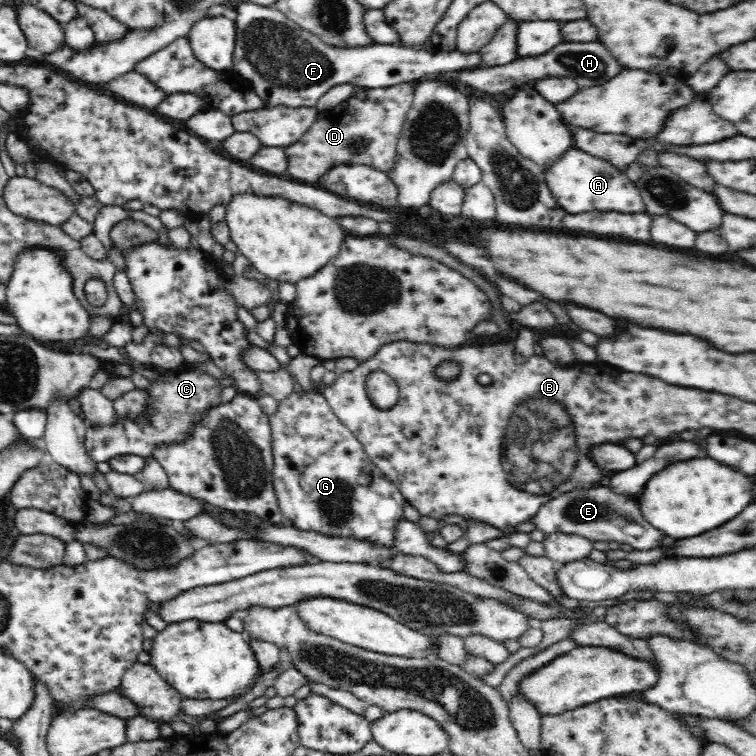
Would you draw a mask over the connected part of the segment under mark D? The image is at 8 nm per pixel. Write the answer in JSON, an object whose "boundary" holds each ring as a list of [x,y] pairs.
{"boundary":[[[408,83],[389,88],[357,87],[348,100],[328,109],[298,142],[286,148],[290,160],[286,172],[290,178],[306,183],[322,178],[334,164],[365,164],[379,171],[390,172],[397,159],[398,137],[413,100],[414,88]]]}

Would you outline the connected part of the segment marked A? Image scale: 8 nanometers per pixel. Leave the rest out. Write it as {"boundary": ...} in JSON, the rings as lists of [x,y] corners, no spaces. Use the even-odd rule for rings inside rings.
{"boundary":[[[568,150],[558,162],[553,163],[546,170],[548,170],[546,184],[550,191],[554,192],[552,196],[570,214],[588,212],[588,210],[616,210],[628,214],[628,212],[642,212],[644,208],[638,188],[628,176],[624,176],[624,172],[614,168],[610,162],[590,156],[582,150]]]}

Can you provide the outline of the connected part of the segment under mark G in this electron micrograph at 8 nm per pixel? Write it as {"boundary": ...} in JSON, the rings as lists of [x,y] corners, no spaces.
{"boundary":[[[292,392],[288,398],[279,401],[279,407],[274,414],[269,415],[270,428],[272,432],[273,451],[273,489],[278,500],[278,505],[282,515],[286,520],[290,520],[292,526],[305,531],[316,531],[326,536],[350,537],[354,539],[368,539],[370,543],[378,543],[394,549],[394,529],[395,524],[404,517],[404,498],[398,487],[387,480],[382,472],[374,465],[374,462],[366,455],[363,445],[357,437],[346,428],[345,424],[333,413],[328,401],[320,392]]]}

